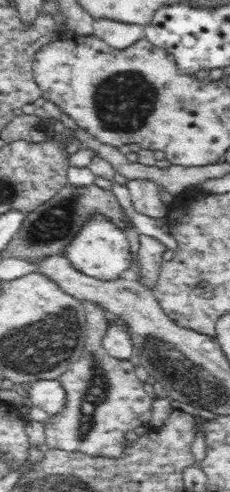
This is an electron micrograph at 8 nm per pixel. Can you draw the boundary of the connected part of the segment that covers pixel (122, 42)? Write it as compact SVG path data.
M95 17L92 26L94 27L94 35L112 45L113 49L125 49L137 40L146 37L144 26L123 23L106 17L99 19Z

